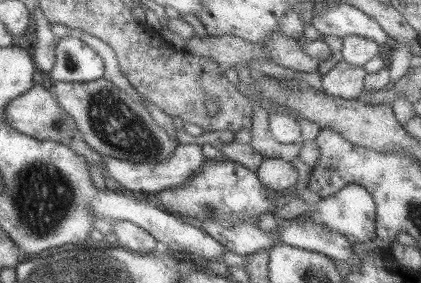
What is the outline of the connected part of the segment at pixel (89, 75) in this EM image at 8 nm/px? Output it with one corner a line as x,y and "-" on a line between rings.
72,30
54,43
54,66
46,72
48,83
58,81
90,82
101,79
104,65
100,56

